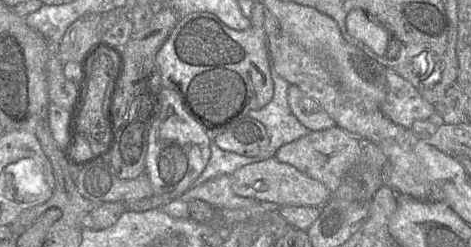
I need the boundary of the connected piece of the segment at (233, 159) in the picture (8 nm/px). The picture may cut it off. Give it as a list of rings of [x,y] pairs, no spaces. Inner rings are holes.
[[[212,137],[210,150],[210,159],[201,175],[194,182],[194,185],[199,185],[220,175],[231,176],[237,169],[263,160],[262,156],[252,158],[232,151],[222,150],[214,143]]]

